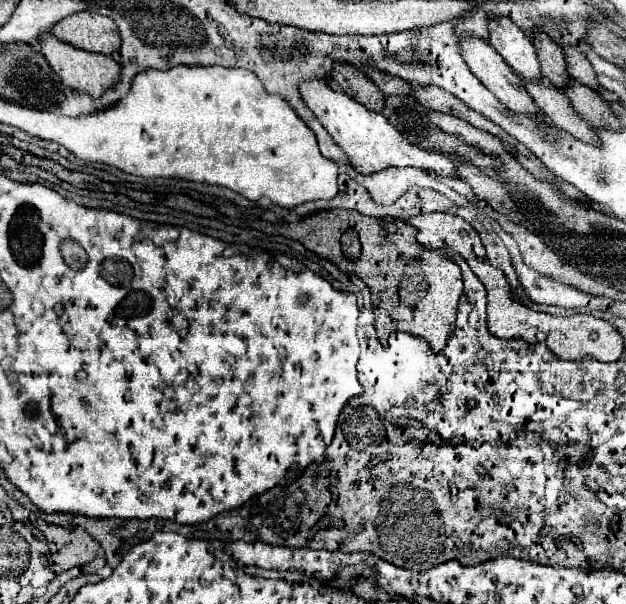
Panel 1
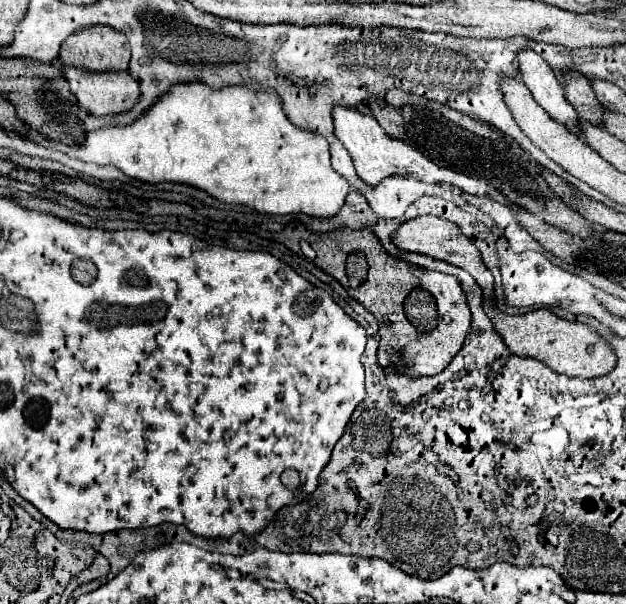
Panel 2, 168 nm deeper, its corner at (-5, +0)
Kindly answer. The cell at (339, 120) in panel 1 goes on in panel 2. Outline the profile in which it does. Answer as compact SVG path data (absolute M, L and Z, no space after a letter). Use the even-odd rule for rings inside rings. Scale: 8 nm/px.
M334 106L332 120L334 120L336 138L350 152L358 176L364 182L368 182L370 186L376 186L380 180L384 180L388 176L394 176L394 174L398 174L398 176L406 176L408 174L408 176L412 176L416 180L422 180L422 182L434 182L434 184L450 182L450 184L458 186L460 190L476 194L476 196L488 194L488 186L486 186L484 180L478 180L478 178L472 178L472 176L466 176L466 174L460 174L460 172L436 166L430 158L420 154L416 148L408 146L404 140L396 140L396 138L388 136L380 128L376 118L370 116L370 114L364 114L360 110L354 110L354 108L348 108L348 106Z

